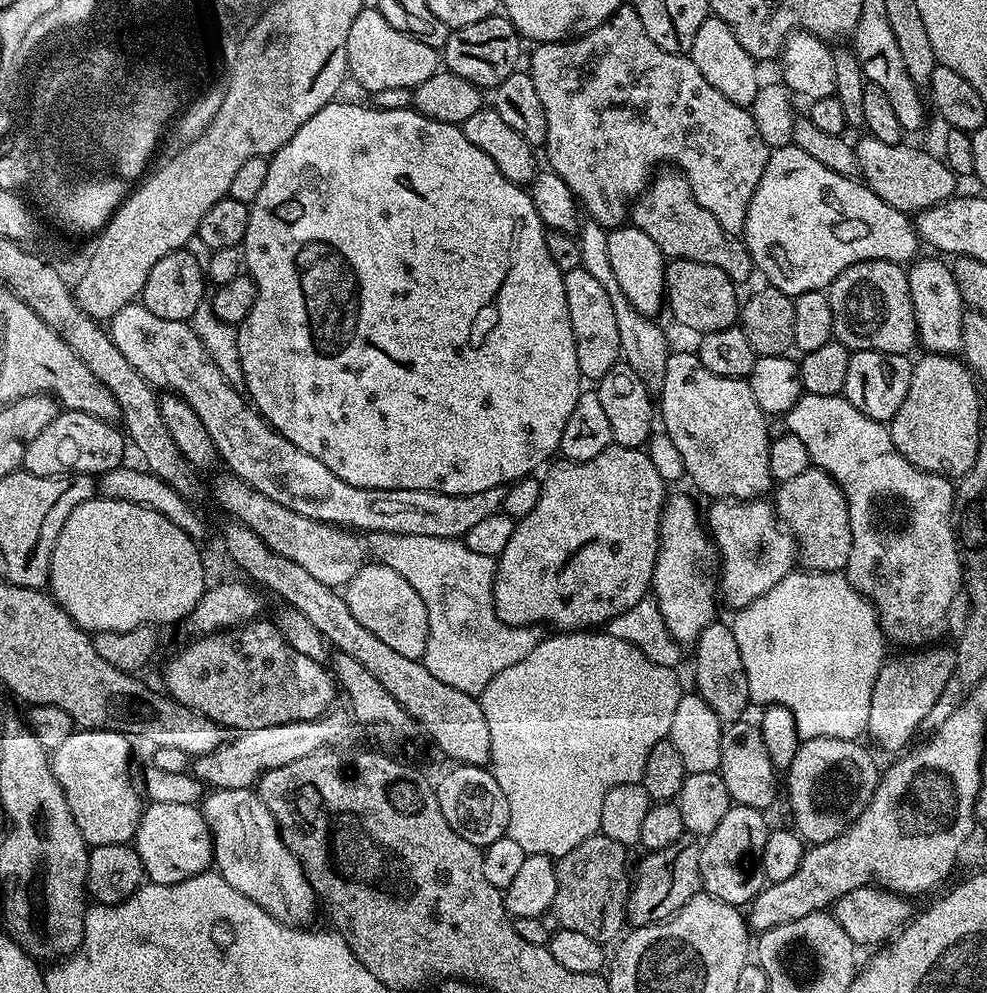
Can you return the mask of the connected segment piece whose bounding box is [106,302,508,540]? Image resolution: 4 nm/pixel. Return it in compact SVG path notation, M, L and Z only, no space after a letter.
M133 302L122 306L118 314L107 321L106 331L111 336L114 346L122 350L122 358L147 378L148 383L157 390L181 396L198 414L198 422L206 426L206 434L214 442L217 457L222 461L229 473L249 484L258 494L266 494L278 506L286 506L286 510L294 510L294 514L302 514L306 518L321 520L327 524L335 524L345 530L357 530L362 534L385 532L386 534L418 534L426 538L461 539L472 527L478 526L486 518L496 515L504 506L508 493L507 487L501 486L490 490L478 490L478 494L442 494L430 490L382 490L381 488L363 488L350 486L350 482L342 482L338 474L326 470L318 458L306 454L306 450L298 450L294 442L285 436L273 432L268 421L256 411L255 407L242 395L241 389L232 388L226 382L222 370L214 366L214 362L206 354L198 334L191 323L170 318L158 318L158 314L150 314L150 310L142 302Z

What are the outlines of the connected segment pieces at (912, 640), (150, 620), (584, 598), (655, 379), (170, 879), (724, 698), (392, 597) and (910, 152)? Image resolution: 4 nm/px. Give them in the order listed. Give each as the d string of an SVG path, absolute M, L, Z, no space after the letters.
M804 392L800 401L791 410L785 412L782 417L784 423L783 431L789 436L796 436L810 450L810 458L813 465L820 468L826 474L830 474L838 482L838 486L844 491L844 497L850 510L850 528L852 530L852 545L850 546L850 558L846 575L851 582L853 590L860 592L866 597L874 607L876 614L880 618L880 628L885 637L896 644L912 644L908 646L932 646L937 643L940 635L945 635L948 626L948 612L953 604L957 603L959 594L962 592L962 581L966 573L962 563L962 552L958 547L958 532L954 527L954 484L947 476L939 476L933 472L924 472L907 460L902 453L896 449L892 441L892 434L887 423L870 418L862 414L849 400L845 400L843 395L827 396L826 394L810 394Z
M93 498L82 502L66 518L66 524L62 526L62 532L58 534L58 540L54 542L54 552L50 558L50 570L48 571L47 591L50 593L56 605L74 621L79 628L89 634L98 632L129 632L135 628L147 628L149 626L161 626L160 624L172 624L183 621L194 610L197 602L204 597L206 583L204 584L204 560L200 557L200 544L189 537L174 522L170 522L163 514L156 512L146 505L138 505L134 502Z
M609 444L606 450L602 450L602 454L598 454L598 458L590 458L586 462L561 459L559 463L553 463L547 469L549 472L542 476L538 503L534 505L534 510L530 510L530 514L526 514L526 518L516 521L514 534L510 536L510 542L506 542L506 550L502 550L502 554L498 557L494 582L494 606L498 618L502 618L502 622L512 624L516 628L549 624L552 630L560 632L596 630L608 625L612 619L626 613L632 606L637 606L638 602L642 602L644 597L649 595L660 549L660 515L664 513L666 481L662 478L662 474L658 474L658 469L655 468L654 462L650 462L644 448L627 448L621 444Z
M595 222L581 223L578 229L580 267L585 268L585 270L606 289L606 295L610 298L610 306L614 306L614 318L618 318L618 338L620 339L620 354L623 363L628 364L630 370L634 370L634 374L638 374L638 378L642 378L642 382L646 382L649 392L656 394L659 393L660 387L664 385L664 379L666 378L666 362L670 355L668 340L664 337L663 330L652 321L655 319L649 318L645 313L639 312L626 298L626 294L622 294L622 286L618 286L618 277L614 275L614 270L610 266L608 233L609 229L602 227L601 224Z
M149 803L140 815L134 847L138 858L142 858L145 877L153 884L181 884L186 878L209 871L214 864L212 832L208 829L203 811L194 804Z
M714 622L706 626L696 640L696 688L695 691L718 714L721 724L727 726L735 720L745 719L744 711L750 708L750 686L746 682L746 666L742 666L742 654L738 654L738 641L727 623Z
M379 562L365 563L358 574L344 585L342 595L346 606L350 608L350 614L354 616L370 632L374 638L382 638L386 646L398 650L405 658L423 660L426 642L428 641L428 615L422 598L390 566Z
M867 134L861 136L861 140L855 141L854 144L859 175L862 177L863 183L867 184L870 190L874 190L874 194L878 194L878 198L882 198L882 202L894 206L894 210L915 214L943 204L944 201L957 195L958 177L948 169L948 165L939 155L931 156L930 153L923 152L920 148L911 148L908 142L891 144L890 142L878 142L878 138Z

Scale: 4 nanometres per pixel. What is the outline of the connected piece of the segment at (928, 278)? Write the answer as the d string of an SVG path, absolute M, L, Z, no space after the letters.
M935 255L924 256L907 265L910 302L914 306L916 334L919 347L932 354L956 354L962 346L962 318L966 305L954 282L954 274L947 263L943 264Z

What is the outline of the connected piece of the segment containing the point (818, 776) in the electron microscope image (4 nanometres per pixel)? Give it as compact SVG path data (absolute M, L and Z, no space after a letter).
M814 738L799 745L786 771L788 804L792 807L795 831L809 845L841 836L872 800L882 772L879 767L876 769L875 758L862 745L842 738Z

